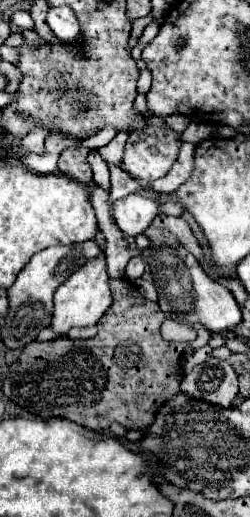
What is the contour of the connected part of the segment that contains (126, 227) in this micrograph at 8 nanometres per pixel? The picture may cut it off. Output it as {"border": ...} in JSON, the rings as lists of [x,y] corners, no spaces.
{"border":[[[131,193],[115,203],[113,217],[117,227],[125,235],[135,237],[143,233],[159,213],[179,217],[182,211],[184,212],[185,209],[179,201],[170,200],[160,205],[149,197],[143,197],[141,193]]]}

